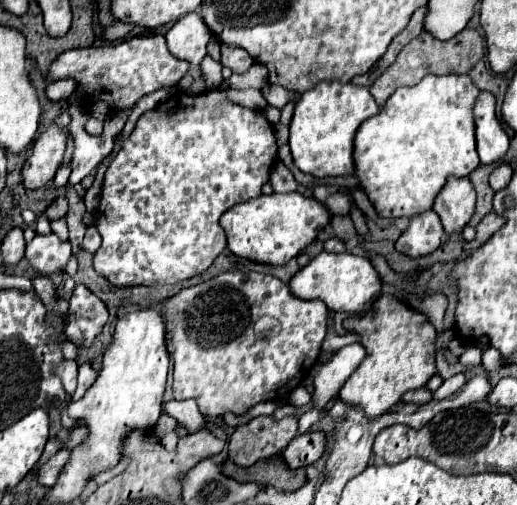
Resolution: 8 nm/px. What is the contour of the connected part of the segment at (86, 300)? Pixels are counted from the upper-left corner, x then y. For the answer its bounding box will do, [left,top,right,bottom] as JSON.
[66,285,108,347]

